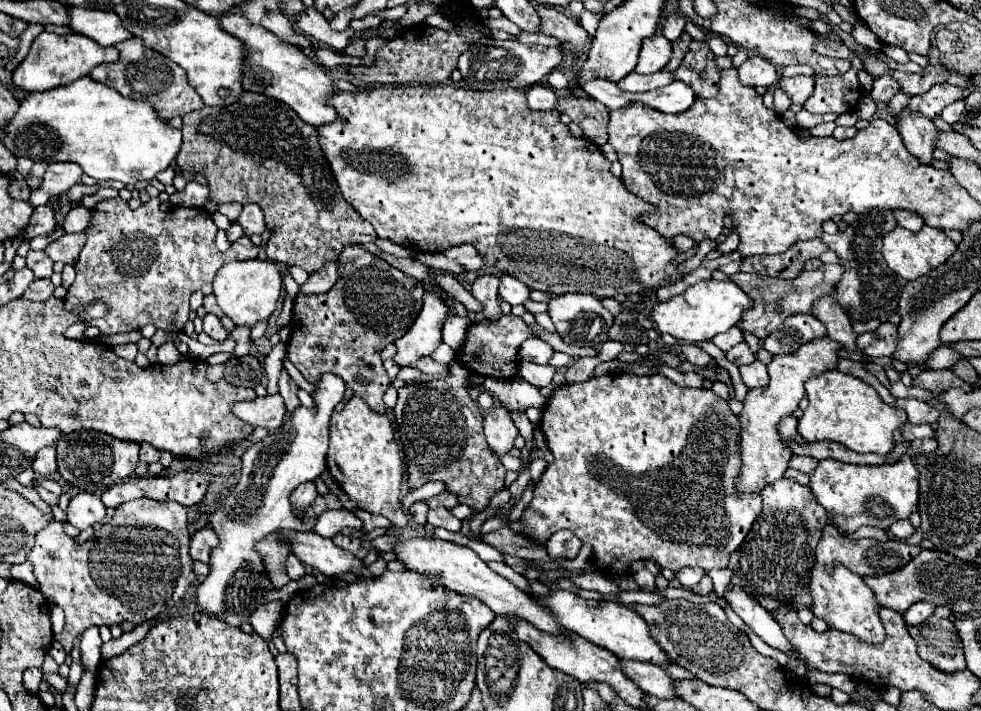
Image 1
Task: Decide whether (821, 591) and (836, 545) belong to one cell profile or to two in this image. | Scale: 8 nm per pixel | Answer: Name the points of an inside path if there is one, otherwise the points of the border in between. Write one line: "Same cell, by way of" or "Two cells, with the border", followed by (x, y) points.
Two cells, with the border (817, 564), (823, 565), (824, 569), (829, 572), (832, 572), (836, 565), (843, 565), (850, 569), (852, 573), (864, 578)

